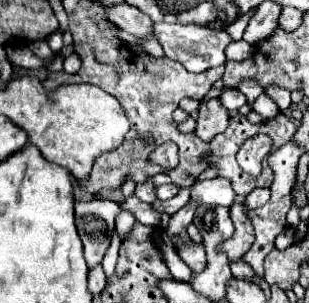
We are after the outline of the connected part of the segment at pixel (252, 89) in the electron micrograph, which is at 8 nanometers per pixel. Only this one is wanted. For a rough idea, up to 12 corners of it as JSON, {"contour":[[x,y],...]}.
{"contour":[[252,80],[240,83],[237,89],[247,97],[251,109],[264,89]]}

